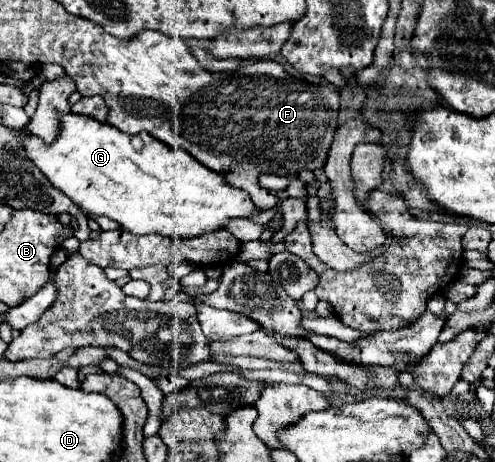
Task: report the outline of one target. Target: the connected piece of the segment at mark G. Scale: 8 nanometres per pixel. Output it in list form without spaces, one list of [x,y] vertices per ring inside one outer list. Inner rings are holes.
[[[62,113],[60,131],[52,143],[42,141],[38,135],[28,129],[20,131],[20,143],[24,145],[26,155],[38,165],[38,169],[50,179],[54,187],[64,191],[84,213],[106,215],[120,223],[122,229],[132,231],[136,235],[158,233],[168,237],[196,237],[200,233],[220,229],[230,217],[248,217],[254,215],[256,209],[250,201],[250,195],[242,189],[230,187],[224,179],[200,165],[194,157],[184,153],[182,149],[168,149],[162,141],[156,141],[148,133],[138,133],[136,137],[122,133],[114,125],[106,125],[96,121],[94,117]]]

